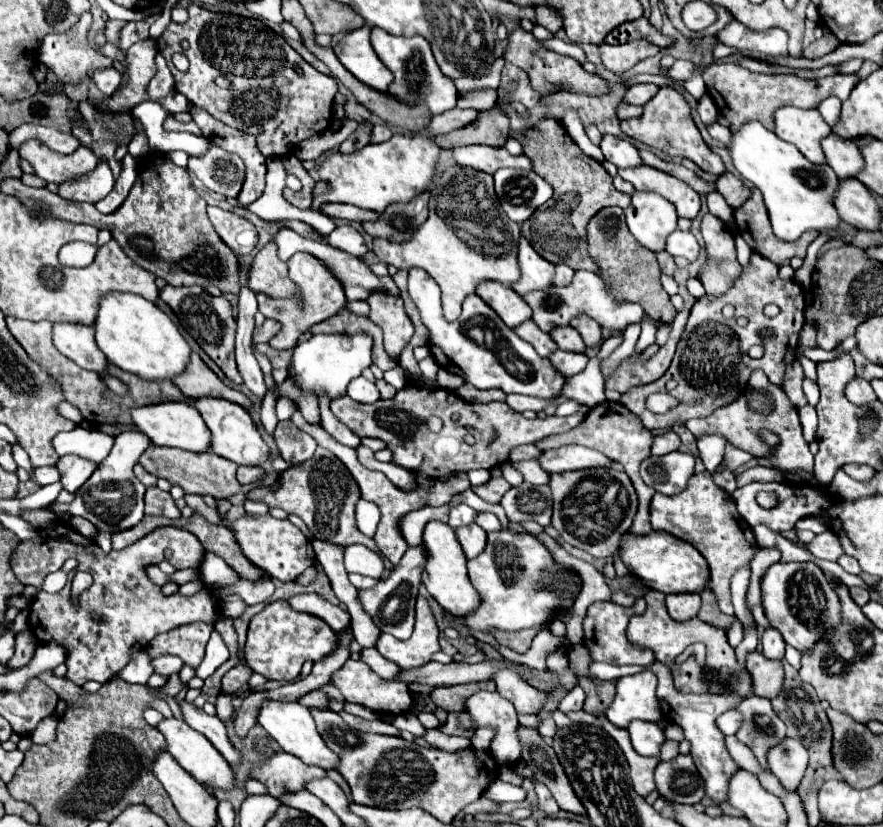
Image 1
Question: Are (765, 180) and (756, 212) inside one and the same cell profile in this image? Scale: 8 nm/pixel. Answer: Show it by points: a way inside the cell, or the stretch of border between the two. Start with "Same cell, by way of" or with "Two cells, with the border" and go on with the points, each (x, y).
Two cells, with the border (752, 186), (758, 188), (762, 193), (772, 230), (780, 240), (795, 242), (801, 239), (806, 232), (816, 231), (819, 233)

